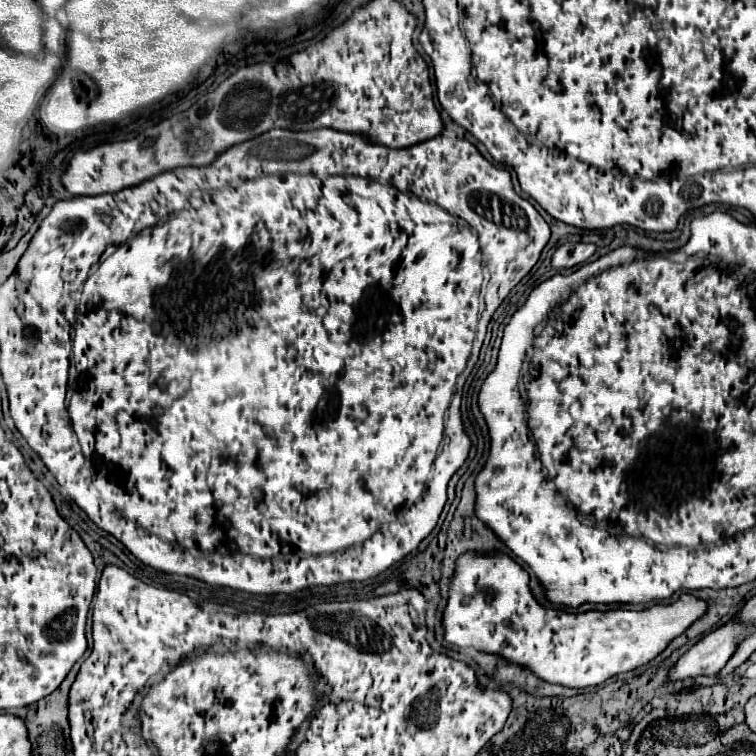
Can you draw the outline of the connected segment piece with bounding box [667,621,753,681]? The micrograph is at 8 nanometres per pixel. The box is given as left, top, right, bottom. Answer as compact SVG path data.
M733 621L711 631L677 659L677 663L667 673L667 681L715 675L735 651L735 643L739 643L749 631L753 631L753 627L743 627Z

